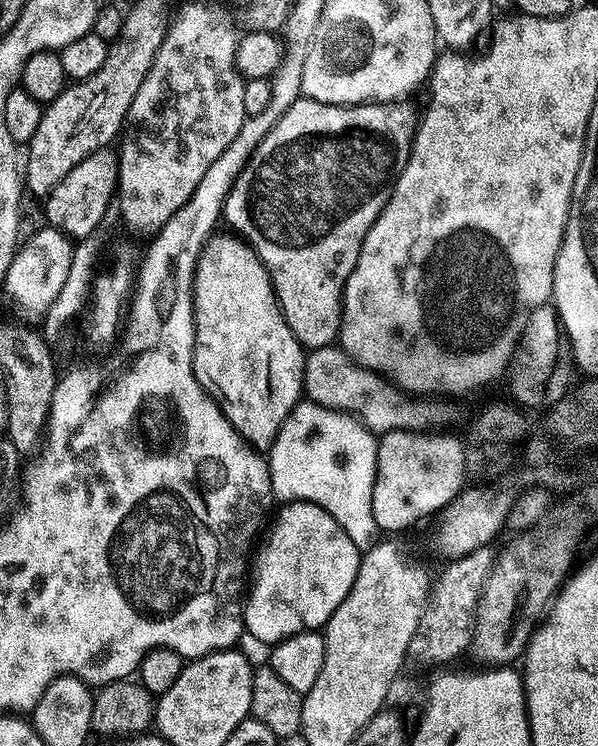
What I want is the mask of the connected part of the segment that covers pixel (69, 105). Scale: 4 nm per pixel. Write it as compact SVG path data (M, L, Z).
M136 4L132 9L127 9L124 17L124 25L116 40L109 43L106 62L102 62L102 70L98 74L92 74L90 78L69 83L58 98L54 98L44 108L42 122L38 122L38 130L34 130L34 138L26 145L26 163L22 168L22 179L27 191L39 198L47 198L54 186L78 166L90 154L94 154L100 148L109 147L121 135L124 119L128 116L130 102L134 102L134 94L138 94L138 86L146 78L150 66L154 62L154 54L158 54L158 46L162 44L164 29L166 27L166 15L160 8L143 8Z

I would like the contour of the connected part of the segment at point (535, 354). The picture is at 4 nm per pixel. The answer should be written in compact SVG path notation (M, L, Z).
M555 307L536 308L526 322L524 332L516 344L516 353L508 365L506 381L508 380L508 388L512 391L511 399L525 409L551 409L552 405L569 395L568 383L572 380L572 372L574 373L572 347L568 345L568 337L564 335Z

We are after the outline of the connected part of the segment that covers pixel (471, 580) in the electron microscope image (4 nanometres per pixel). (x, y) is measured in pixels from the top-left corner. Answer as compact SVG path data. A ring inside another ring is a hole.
M487 546L474 550L469 556L455 557L445 566L444 573L435 577L428 609L424 611L421 626L408 647L409 657L421 656L430 664L442 664L471 649L480 595L494 563L492 550Z

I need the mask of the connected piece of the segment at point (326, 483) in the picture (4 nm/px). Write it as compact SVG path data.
M311 402L296 404L286 422L280 427L280 433L276 435L266 456L268 473L272 476L273 497L280 502L305 500L322 506L322 510L326 510L326 514L330 514L334 522L338 522L338 526L342 526L342 530L350 534L350 542L354 542L361 550L367 549L378 536L372 513L377 443L374 433L355 416L323 408L321 404Z

